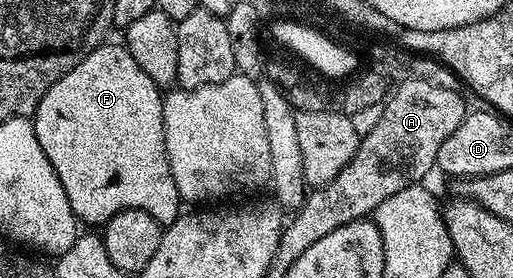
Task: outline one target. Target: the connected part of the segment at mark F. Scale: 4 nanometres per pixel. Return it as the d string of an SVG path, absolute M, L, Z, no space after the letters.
M112 41L96 47L90 55L83 57L83 61L79 61L79 65L75 65L75 69L71 69L71 73L59 77L59 81L55 81L55 85L51 85L51 89L47 89L47 93L43 93L43 101L39 101L37 111L31 118L35 137L39 137L39 145L43 145L43 153L47 157L47 161L51 161L55 173L63 185L63 193L67 193L67 201L71 201L71 209L77 214L78 220L82 224L104 225L109 222L111 217L115 217L115 213L127 209L143 209L147 213L151 213L151 217L155 217L155 221L162 225L175 222L177 216L182 214L183 200L179 189L175 189L175 177L171 177L169 158L165 155L163 91L162 88L155 85L155 81L151 81L151 77L147 77L147 73L143 73L143 69L139 69L139 65L135 65L135 57L131 57L128 47L124 45L116 47Z

